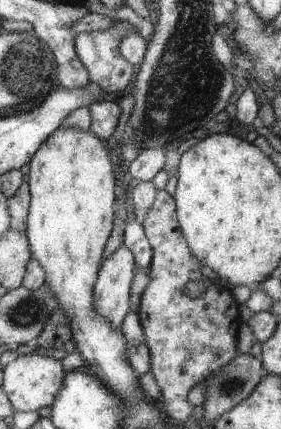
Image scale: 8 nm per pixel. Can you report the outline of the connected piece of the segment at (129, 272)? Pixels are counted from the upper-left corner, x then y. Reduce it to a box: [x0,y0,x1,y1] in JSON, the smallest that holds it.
[96,244,137,329]

